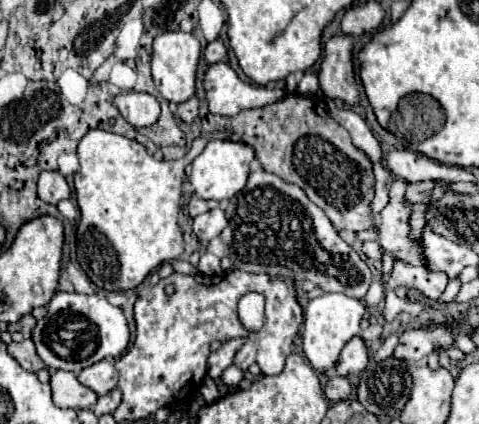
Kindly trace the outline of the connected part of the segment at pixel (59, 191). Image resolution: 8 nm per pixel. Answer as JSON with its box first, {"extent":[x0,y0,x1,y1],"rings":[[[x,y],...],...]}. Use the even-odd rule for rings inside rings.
{"extent":[39,172,71,204],"rings":[[[41,172],[39,176],[39,198],[47,204],[57,204],[71,196],[67,180],[59,172]]]}

